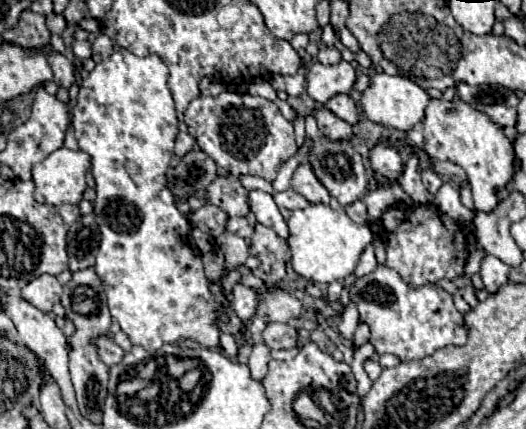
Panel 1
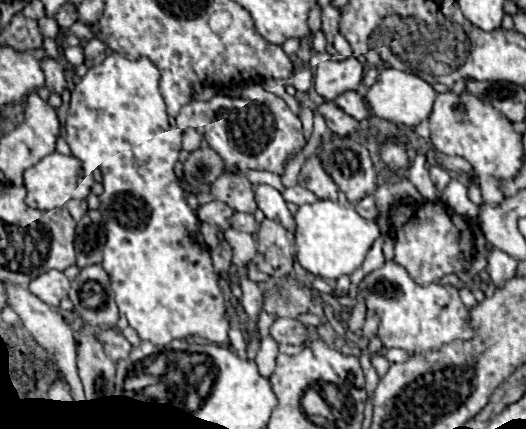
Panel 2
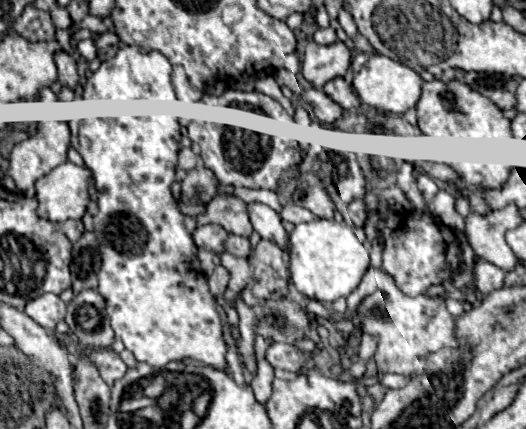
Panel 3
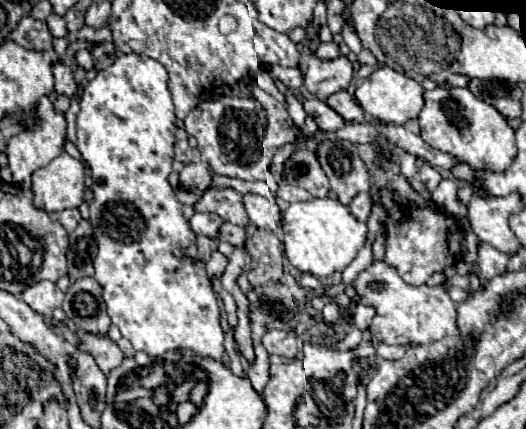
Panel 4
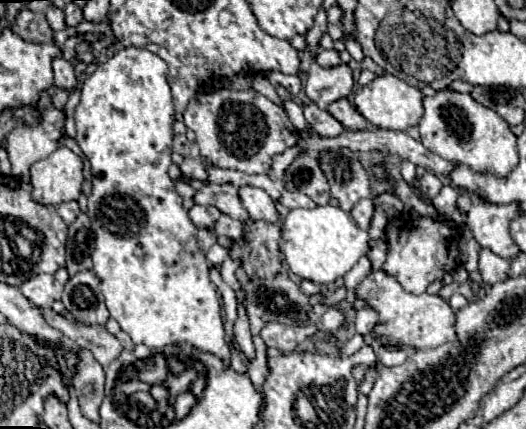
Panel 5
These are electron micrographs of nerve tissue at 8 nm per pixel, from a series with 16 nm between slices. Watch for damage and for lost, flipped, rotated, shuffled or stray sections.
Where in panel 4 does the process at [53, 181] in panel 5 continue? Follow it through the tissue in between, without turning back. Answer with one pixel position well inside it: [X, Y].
[59, 187]

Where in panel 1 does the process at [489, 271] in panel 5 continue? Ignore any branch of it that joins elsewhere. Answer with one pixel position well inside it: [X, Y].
[494, 274]

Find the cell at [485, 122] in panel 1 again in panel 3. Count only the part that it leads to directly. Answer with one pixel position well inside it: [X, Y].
[449, 113]

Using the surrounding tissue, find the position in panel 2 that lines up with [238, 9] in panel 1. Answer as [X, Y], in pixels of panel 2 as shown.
[230, 14]

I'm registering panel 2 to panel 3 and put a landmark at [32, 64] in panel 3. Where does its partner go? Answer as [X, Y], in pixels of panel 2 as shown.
[20, 72]

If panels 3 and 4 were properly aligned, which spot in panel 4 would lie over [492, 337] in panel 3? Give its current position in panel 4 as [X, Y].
[495, 325]

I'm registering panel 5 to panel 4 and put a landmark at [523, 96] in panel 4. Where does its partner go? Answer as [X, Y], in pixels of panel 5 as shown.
[524, 103]

